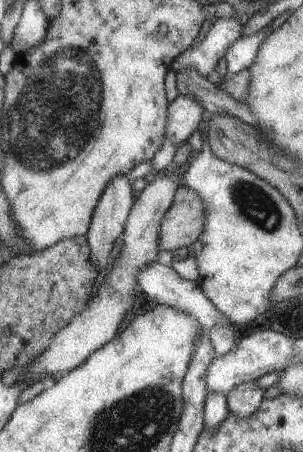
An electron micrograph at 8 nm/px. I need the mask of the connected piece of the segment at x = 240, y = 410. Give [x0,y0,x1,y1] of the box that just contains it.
[227,380,265,420]

